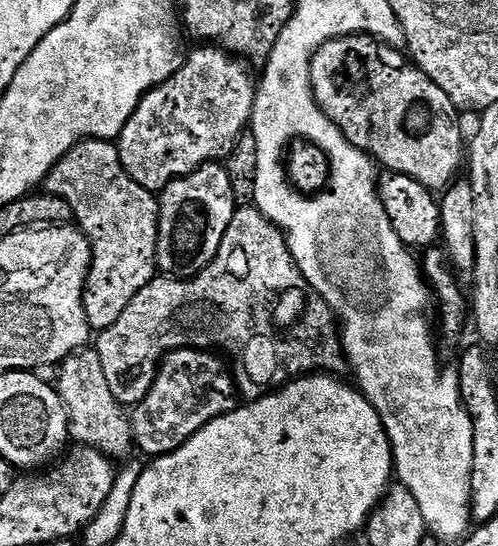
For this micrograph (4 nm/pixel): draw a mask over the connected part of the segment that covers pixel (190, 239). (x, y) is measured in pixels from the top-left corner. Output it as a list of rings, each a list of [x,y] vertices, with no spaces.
[[[221,162],[205,163],[200,169],[172,181],[162,192],[158,201],[158,244],[156,245],[156,267],[163,276],[172,279],[191,279],[204,270],[216,257],[224,233],[236,210],[232,193],[232,181]]]

